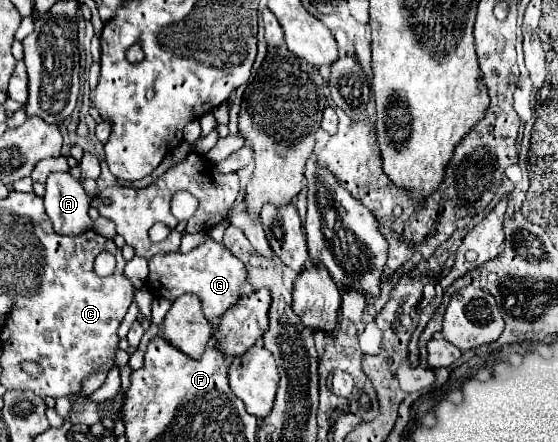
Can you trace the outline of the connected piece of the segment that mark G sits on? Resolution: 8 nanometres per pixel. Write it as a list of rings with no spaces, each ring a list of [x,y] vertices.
[[[213,239],[203,241],[191,253],[171,253],[171,257],[153,257],[149,261],[149,289],[157,293],[155,297],[177,299],[183,293],[195,293],[201,299],[203,313],[209,321],[219,319],[239,297],[241,287],[247,281],[247,271],[243,263],[233,257],[225,245],[215,243]]]

